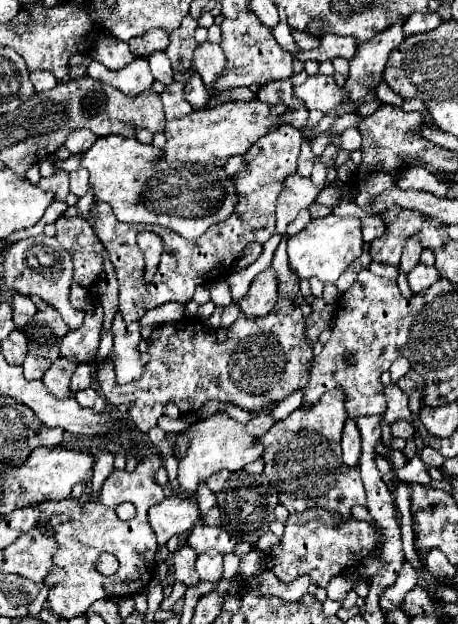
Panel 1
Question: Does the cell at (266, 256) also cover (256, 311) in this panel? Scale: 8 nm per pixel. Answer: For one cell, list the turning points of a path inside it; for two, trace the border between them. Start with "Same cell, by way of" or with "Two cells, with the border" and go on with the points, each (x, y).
Two cells, with the border (234, 300), (244, 297), (251, 283), (266, 268), (271, 266)

